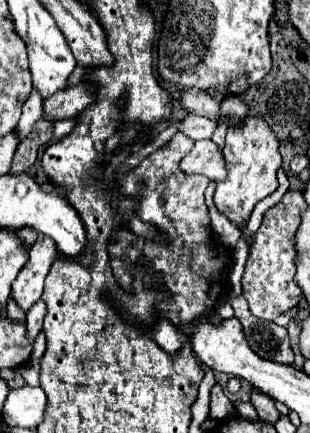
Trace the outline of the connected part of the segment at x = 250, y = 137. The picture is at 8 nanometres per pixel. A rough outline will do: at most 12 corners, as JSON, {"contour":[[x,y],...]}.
{"contour":[[249,115],[229,127],[215,207],[235,225],[277,189],[279,139]]}

